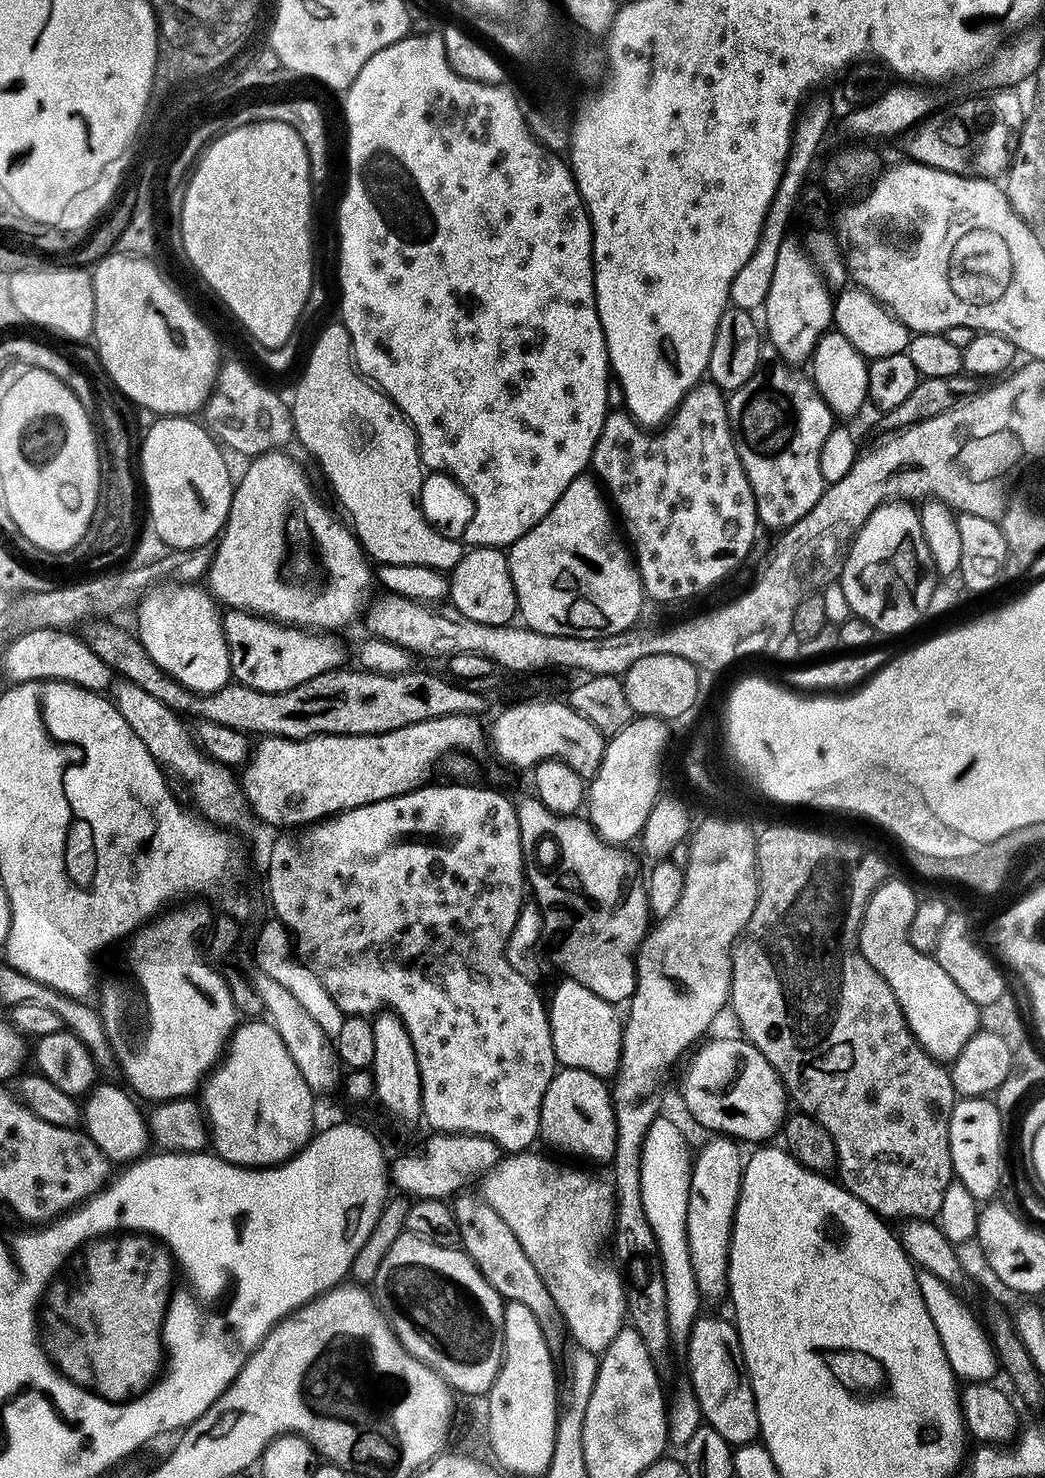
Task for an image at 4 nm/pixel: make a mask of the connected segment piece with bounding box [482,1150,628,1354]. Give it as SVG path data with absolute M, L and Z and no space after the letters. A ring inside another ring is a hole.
M525 1150L523 1152L513 1152L505 1155L500 1162L492 1167L489 1167L483 1173L482 1180L484 1180L484 1192L482 1192L482 1199L490 1205L494 1211L497 1212L498 1217L502 1218L503 1222L513 1232L514 1237L518 1238L521 1243L522 1250L526 1252L527 1258L534 1264L534 1268L538 1274L541 1275L545 1282L545 1286L549 1288L550 1294L553 1296L554 1302L560 1311L561 1318L569 1337L572 1336L576 1339L574 1342L576 1348L584 1348L586 1351L593 1354L603 1354L610 1346L610 1342L614 1342L614 1338L619 1334L620 1329L625 1327L626 1313L628 1310L628 1303L624 1297L624 1282L621 1273L617 1271L611 1263L607 1264L606 1261L600 1257L600 1252L596 1247L600 1244L600 1235L607 1233L614 1224L614 1188L611 1183L603 1184L600 1180L591 1180L584 1172L579 1172L576 1168L567 1168L564 1164L555 1164L552 1160L547 1160L544 1156L539 1156L536 1150Z

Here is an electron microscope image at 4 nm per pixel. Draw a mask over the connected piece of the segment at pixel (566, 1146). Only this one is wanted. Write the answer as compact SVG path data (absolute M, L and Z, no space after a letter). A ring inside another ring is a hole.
M559 1069L543 1094L539 1128L542 1142L566 1154L609 1161L616 1153L617 1122L607 1081L590 1071Z

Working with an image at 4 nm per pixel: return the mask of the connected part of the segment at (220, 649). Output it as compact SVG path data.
M164 586L148 592L134 613L135 631L146 654L179 684L203 694L222 690L232 680L222 612L211 592L200 586Z

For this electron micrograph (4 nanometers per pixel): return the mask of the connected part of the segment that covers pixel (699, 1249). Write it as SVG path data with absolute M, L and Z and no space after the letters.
M716 1134L708 1139L712 1140L706 1141L701 1146L696 1160L691 1161L692 1177L688 1187L688 1205L686 1206L686 1242L690 1246L690 1266L694 1266L694 1282L698 1284L698 1290L705 1301L716 1300L720 1295L723 1297L728 1290L728 1255L730 1254L730 1242L732 1241L732 1223L736 1217L736 1207L740 1201L740 1179L744 1177L744 1165L746 1163L745 1157L743 1155L740 1157L741 1145L733 1137Z

